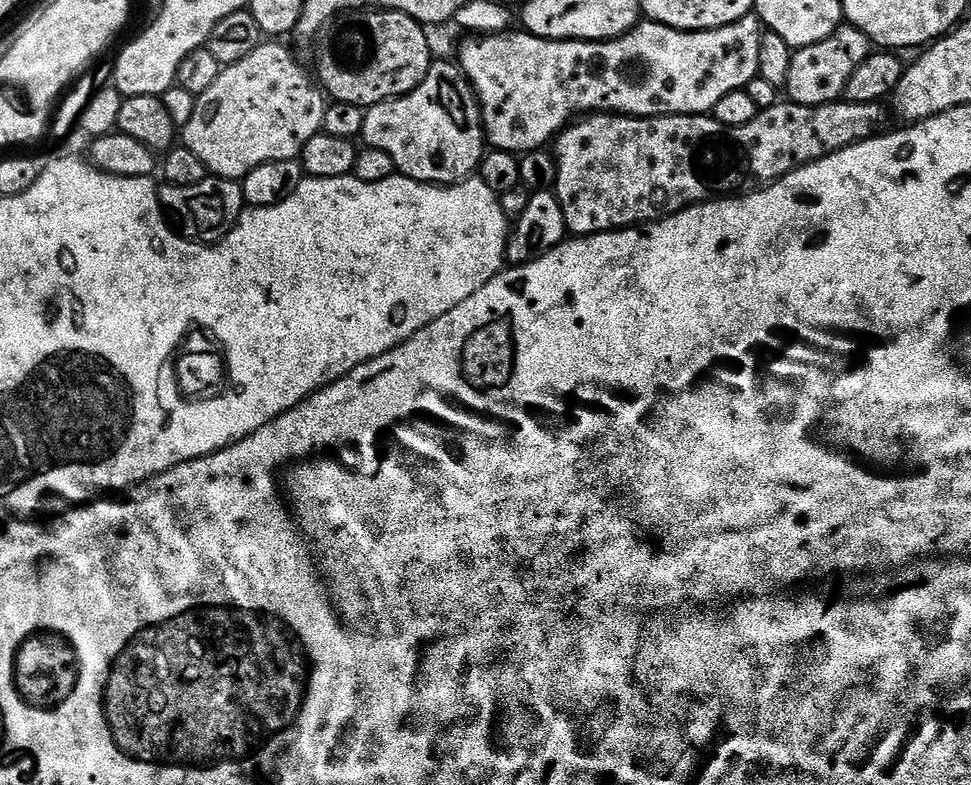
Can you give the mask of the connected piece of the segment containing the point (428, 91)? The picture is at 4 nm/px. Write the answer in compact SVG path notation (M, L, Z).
M433 63L413 92L373 104L365 111L363 143L388 154L399 175L419 180L421 184L447 186L468 179L479 169L486 151L484 129L479 119L468 121L468 112L460 97L460 92L467 93L469 88L455 63Z

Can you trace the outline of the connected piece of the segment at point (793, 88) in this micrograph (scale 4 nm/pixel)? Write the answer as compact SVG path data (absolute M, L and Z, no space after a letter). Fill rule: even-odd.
M851 26L841 27L830 38L814 42L814 46L795 49L788 62L788 73L784 76L783 87L788 88L787 99L802 106L822 106L837 103L843 97L850 74L866 62L870 54L870 41L862 30Z

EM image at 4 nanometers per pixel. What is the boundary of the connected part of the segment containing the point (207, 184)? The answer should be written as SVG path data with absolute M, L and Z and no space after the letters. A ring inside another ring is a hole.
M211 174L195 186L174 186L165 183L159 189L160 207L164 209L173 229L183 239L196 244L215 244L236 225L237 218L245 211L243 187L235 180L224 180Z

